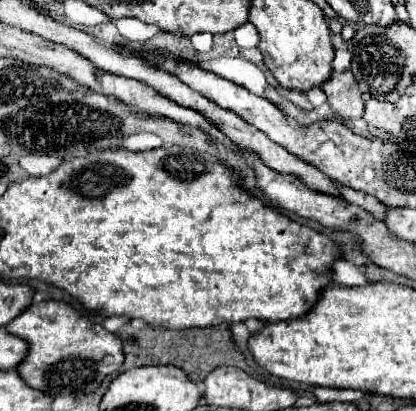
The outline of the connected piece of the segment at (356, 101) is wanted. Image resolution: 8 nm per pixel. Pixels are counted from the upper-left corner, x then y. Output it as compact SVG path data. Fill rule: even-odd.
M350 71L332 73L332 77L322 85L324 93L328 95L328 103L334 113L340 117L362 117L364 113L364 93L360 91L356 79Z

